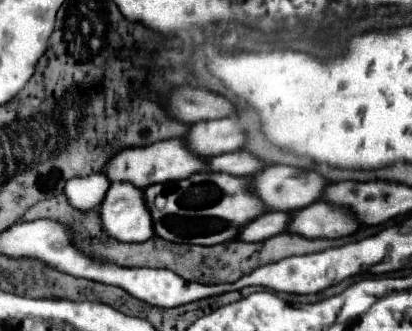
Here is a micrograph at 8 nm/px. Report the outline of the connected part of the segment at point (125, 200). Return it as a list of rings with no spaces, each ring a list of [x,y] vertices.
[[[113,183],[99,205],[99,215],[101,215],[101,227],[103,231],[123,243],[141,243],[153,237],[153,225],[151,225],[151,215],[143,203],[143,191],[133,187],[131,183]]]

